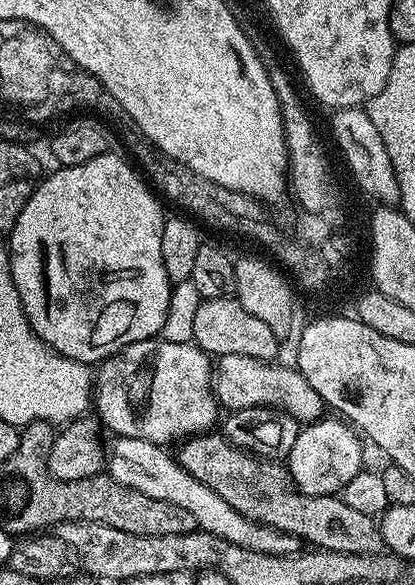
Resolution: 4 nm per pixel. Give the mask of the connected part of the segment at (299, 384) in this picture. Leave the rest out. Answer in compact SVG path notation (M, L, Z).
M247 355L217 356L216 366L212 371L214 397L225 410L227 407L227 412L230 413L251 409L277 409L303 424L322 419L324 404L320 393L312 389L312 385L302 376L301 371L290 367L281 367L278 361L267 361Z

